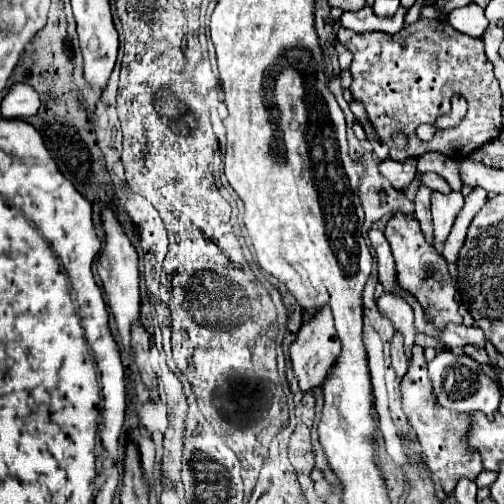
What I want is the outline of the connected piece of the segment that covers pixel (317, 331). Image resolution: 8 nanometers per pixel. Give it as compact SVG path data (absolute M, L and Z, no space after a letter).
M322 310L322 314L318 314L318 318L308 320L300 328L300 332L296 334L296 338L290 346L290 360L292 360L292 370L294 370L294 376L296 376L302 392L304 390L314 392L322 384L322 380L328 374L330 362L334 362L338 350L340 350L340 342L338 342L336 330L334 330L334 320L332 320L330 310Z

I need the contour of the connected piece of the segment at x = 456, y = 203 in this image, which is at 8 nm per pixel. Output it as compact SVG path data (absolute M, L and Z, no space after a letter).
M450 192L450 194L432 194L432 226L434 226L434 240L432 244L442 250L450 228L454 224L456 214L462 210L464 196L460 192Z

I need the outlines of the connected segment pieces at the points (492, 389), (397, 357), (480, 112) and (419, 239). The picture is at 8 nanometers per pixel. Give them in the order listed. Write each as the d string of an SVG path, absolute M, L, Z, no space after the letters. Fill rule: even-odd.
M440 350L436 358L428 364L428 374L434 386L434 394L438 404L454 410L454 412L474 412L480 410L488 418L494 416L500 404L500 390L498 386L480 370L480 364L468 356L454 356L450 350Z
M394 334L392 338L392 368L396 370L398 378L402 378L408 370L408 358L404 354L404 344L402 344L402 334Z
M420 18L394 36L382 32L356 34L340 28L338 40L354 54L350 66L354 80L350 90L354 100L364 104L380 140L390 146L390 134L394 130L402 130L410 138L410 146L406 150L396 150L396 146L390 146L392 160L404 162L426 152L440 152L448 158L464 160L482 144L498 138L502 132L500 88L480 38L466 36L454 30L448 22ZM454 94L462 94L466 98L466 116L456 128L438 128L430 142L422 142L416 136L416 128L420 124L434 124L438 116L448 114L450 98Z
M394 214L386 224L386 240L392 248L396 262L396 284L416 298L424 310L446 310L446 324L462 324L462 316L458 314L456 288L452 286L452 276L448 272L448 264L440 252L432 244L428 244L422 236L418 220L412 220L404 214Z

